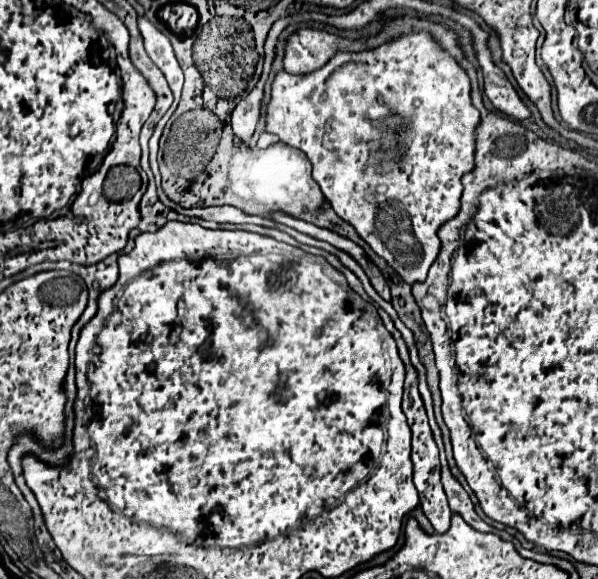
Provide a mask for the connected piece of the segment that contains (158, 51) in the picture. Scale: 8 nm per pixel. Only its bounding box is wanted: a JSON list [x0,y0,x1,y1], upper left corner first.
[138,16,184,104]

